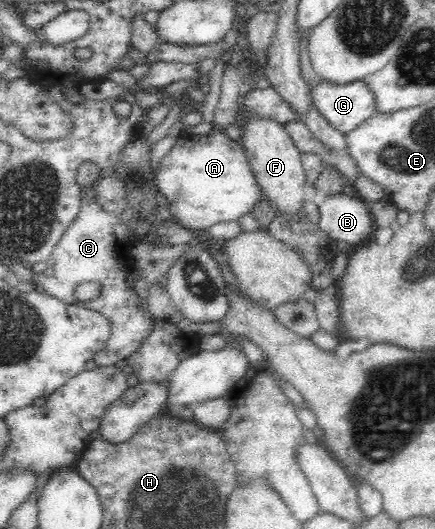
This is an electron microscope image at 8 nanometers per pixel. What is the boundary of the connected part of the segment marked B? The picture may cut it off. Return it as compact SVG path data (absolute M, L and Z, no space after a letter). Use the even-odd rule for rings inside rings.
M349 190L325 198L319 206L318 226L324 235L350 252L372 232L370 211L362 198L355 198Z

